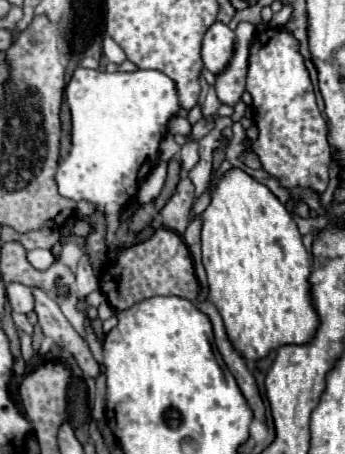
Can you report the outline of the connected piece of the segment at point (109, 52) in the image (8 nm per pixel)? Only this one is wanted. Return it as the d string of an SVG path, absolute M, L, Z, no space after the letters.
M105 35L102 41L103 55L115 64L121 64L127 60L123 50L108 35Z

